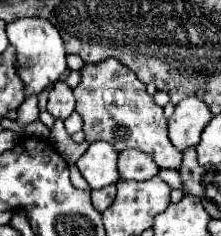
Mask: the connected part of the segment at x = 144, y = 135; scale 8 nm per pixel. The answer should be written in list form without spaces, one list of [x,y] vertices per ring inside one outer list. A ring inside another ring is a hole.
[[[106,59],[100,65],[86,65],[82,71],[82,81],[80,85],[74,89],[74,97],[76,97],[76,111],[82,115],[84,119],[84,135],[88,143],[94,141],[108,141],[116,147],[116,151],[124,151],[124,149],[140,149],[144,153],[148,153],[156,165],[160,169],[174,169],[178,171],[178,165],[182,165],[182,153],[170,145],[168,139],[168,119],[162,113],[162,107],[158,107],[154,103],[154,99],[146,93],[146,85],[124,65],[120,65],[120,61],[114,59]]]

